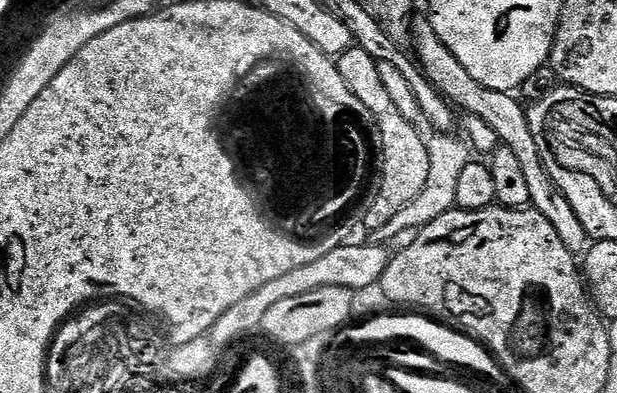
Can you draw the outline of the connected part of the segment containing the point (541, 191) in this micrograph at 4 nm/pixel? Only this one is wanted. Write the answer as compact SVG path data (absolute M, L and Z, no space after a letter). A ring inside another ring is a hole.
M423 18L412 26L411 32L415 35L415 52L417 63L422 69L428 80L438 89L441 95L468 116L482 118L493 129L497 130L497 138L500 145L509 150L520 160L521 166L525 166L525 179L529 186L529 198L531 199L530 207L536 212L541 213L545 218L549 218L549 226L557 230L557 238L565 242L565 246L573 254L586 253L589 247L589 237L585 226L581 226L581 218L573 214L573 206L569 206L569 198L561 194L559 187L553 182L549 170L541 162L541 150L537 150L537 138L533 138L533 130L529 126L527 117L527 108L524 101L518 95L502 92L501 90L489 90L489 86L481 86L461 62L437 38L433 30L430 19ZM462 109L462 110L461 110Z

